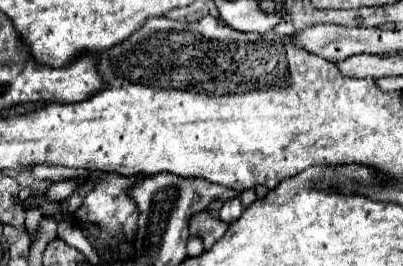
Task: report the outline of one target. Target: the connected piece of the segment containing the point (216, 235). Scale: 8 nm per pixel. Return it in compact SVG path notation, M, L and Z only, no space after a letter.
M201 211L201 213L193 215L193 219L189 221L189 233L199 235L203 239L205 249L211 249L213 243L227 233L227 229L225 229L225 221L211 219L211 217L207 217L205 211Z

